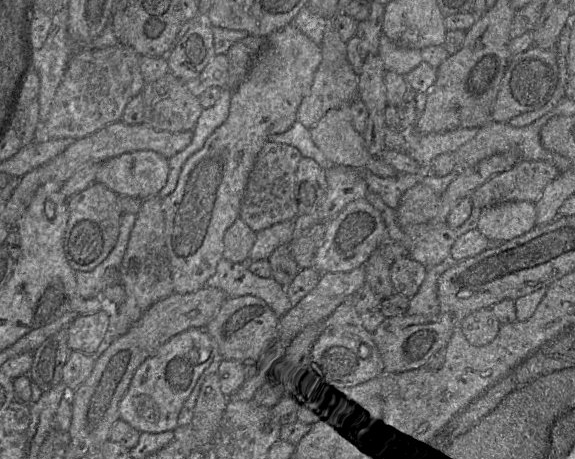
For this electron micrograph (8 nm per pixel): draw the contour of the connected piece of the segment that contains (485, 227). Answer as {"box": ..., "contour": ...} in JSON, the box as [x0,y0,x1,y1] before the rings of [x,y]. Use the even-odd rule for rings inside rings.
{"box":[476,202,536,242],"contour":[[[504,202],[479,209],[476,230],[487,240],[507,242],[526,234],[536,226],[532,202]]]}

